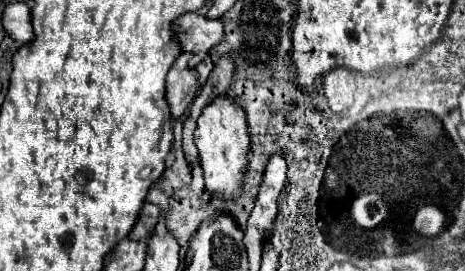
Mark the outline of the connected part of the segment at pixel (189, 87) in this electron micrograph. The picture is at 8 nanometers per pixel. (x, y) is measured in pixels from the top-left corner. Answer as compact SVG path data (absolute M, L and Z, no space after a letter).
M180 55L166 75L166 101L170 103L170 113L178 119L186 107L192 103L198 91L194 71L188 69L190 55Z

